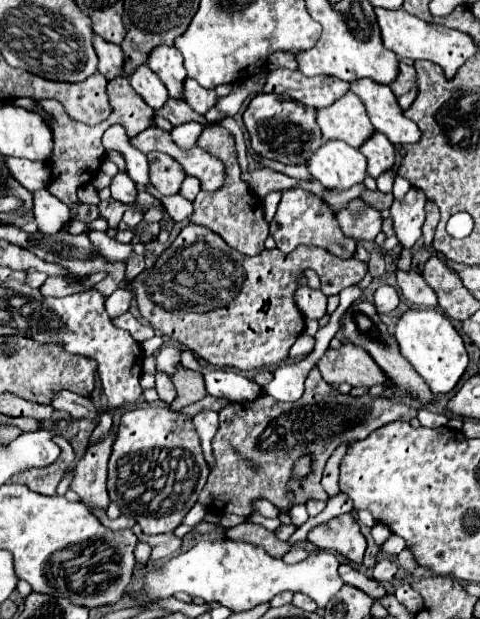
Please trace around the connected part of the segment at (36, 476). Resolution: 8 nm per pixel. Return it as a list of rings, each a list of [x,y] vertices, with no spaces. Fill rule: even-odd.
[[[57,437],[57,441],[61,447],[59,461],[45,469],[29,469],[27,473],[17,475],[17,483],[27,485],[31,491],[37,491],[41,495],[57,495],[55,489],[75,459],[75,453],[73,453],[73,447],[69,445],[69,441],[65,437]]]

